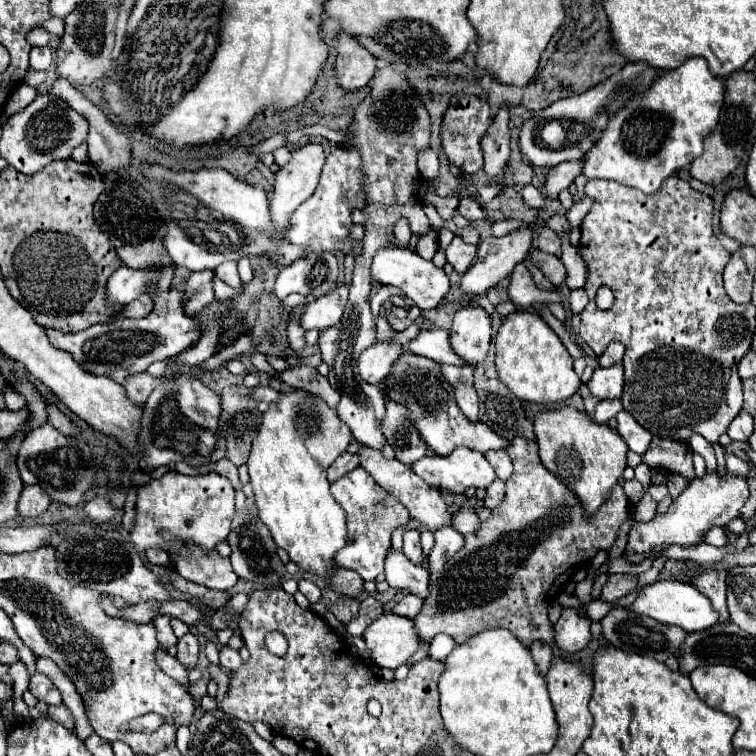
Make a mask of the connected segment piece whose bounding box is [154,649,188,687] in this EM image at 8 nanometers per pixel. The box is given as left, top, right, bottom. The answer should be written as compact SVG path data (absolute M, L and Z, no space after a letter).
M158 649L158 651L154 653L154 657L156 657L158 667L160 667L166 675L174 677L178 683L182 683L184 687L188 687L188 671L186 671L186 667L184 667L176 657L172 657L172 655L170 655L168 651L164 651L164 649Z

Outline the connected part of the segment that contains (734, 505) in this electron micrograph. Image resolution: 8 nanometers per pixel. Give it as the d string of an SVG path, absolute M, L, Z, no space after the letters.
M716 471L706 473L702 479L692 479L692 483L680 493L680 497L670 503L666 513L656 513L648 523L634 523L628 533L628 547L638 555L648 553L652 547L696 547L702 543L702 537L710 527L724 527L730 519L736 517L736 513L746 505L748 499L750 489L746 479L734 477L730 473L724 477L718 477Z

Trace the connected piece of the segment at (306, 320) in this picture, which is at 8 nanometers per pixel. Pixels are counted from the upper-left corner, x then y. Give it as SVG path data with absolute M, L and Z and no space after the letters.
M340 283L338 289L328 297L320 297L300 309L300 325L304 331L324 331L336 325L344 313L344 305L348 299L348 285Z

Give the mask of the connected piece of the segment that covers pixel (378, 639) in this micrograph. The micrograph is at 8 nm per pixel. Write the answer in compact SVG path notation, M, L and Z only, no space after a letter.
M384 613L364 631L366 649L374 665L382 669L396 669L420 647L412 619Z

